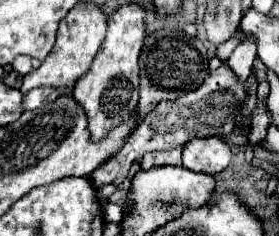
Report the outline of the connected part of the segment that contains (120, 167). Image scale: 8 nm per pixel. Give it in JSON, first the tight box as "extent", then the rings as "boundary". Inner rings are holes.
{"extent":[89,65,247,189],"boundary":[[[223,65],[217,71],[213,71],[195,91],[185,93],[177,97],[177,101],[161,101],[151,113],[145,115],[145,119],[139,123],[139,127],[131,133],[123,149],[105,161],[99,169],[95,169],[89,179],[93,181],[93,187],[99,189],[107,183],[123,183],[129,175],[131,165],[141,159],[147,151],[165,151],[179,145],[185,145],[193,137],[225,137],[235,129],[235,117],[239,115],[239,105],[247,99],[247,83],[241,83],[233,71]]]}

